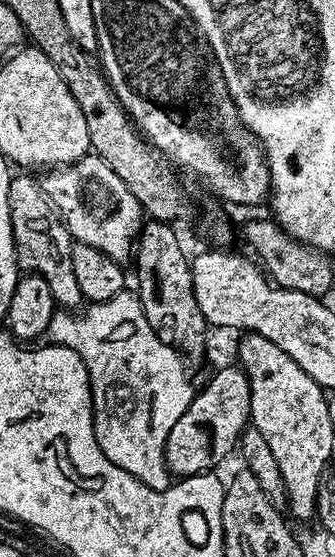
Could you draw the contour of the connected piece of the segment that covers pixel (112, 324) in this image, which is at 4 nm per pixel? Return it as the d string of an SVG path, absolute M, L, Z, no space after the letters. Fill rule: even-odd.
M138 293L118 294L104 302L88 305L82 312L56 312L53 320L49 320L45 338L48 343L73 348L89 372L91 402L95 406L95 435L101 452L105 452L117 468L125 468L125 472L137 476L137 480L149 488L164 490L169 484L165 440L173 424L181 420L185 408L189 408L197 390L191 387L191 378L187 375L189 366L184 355L175 347L162 343L149 326Z

